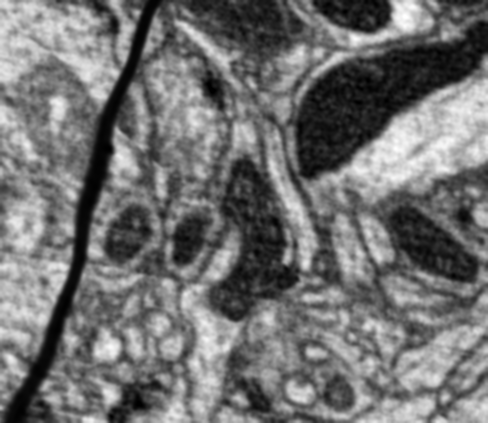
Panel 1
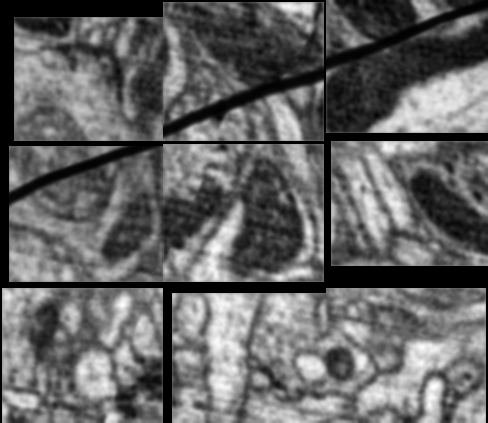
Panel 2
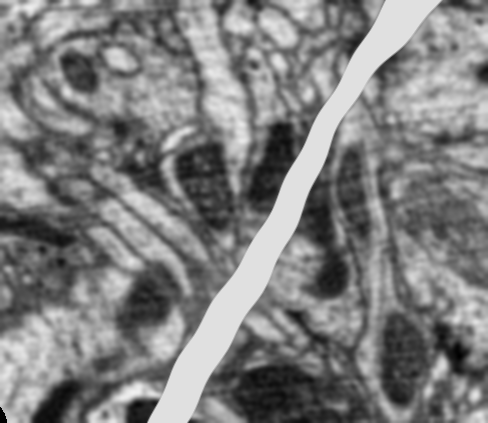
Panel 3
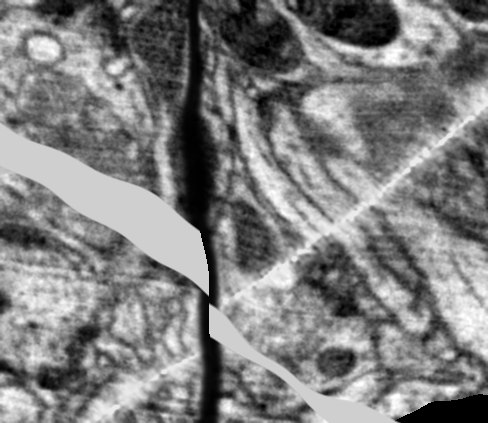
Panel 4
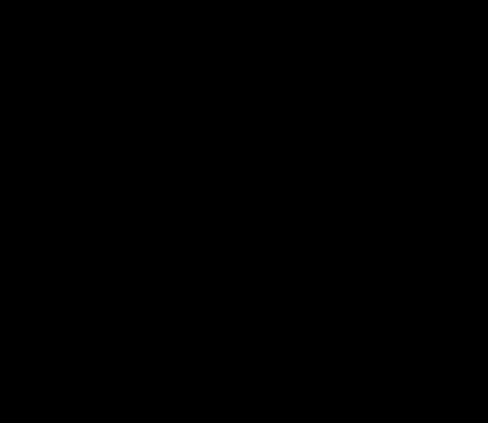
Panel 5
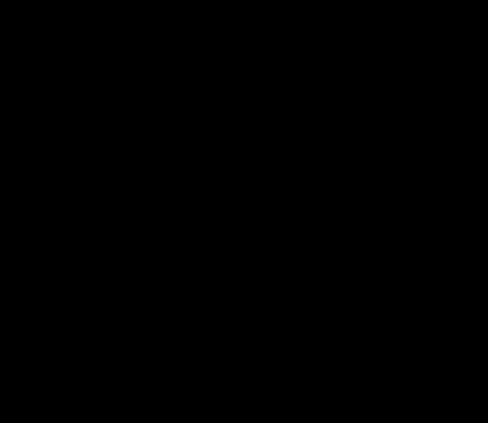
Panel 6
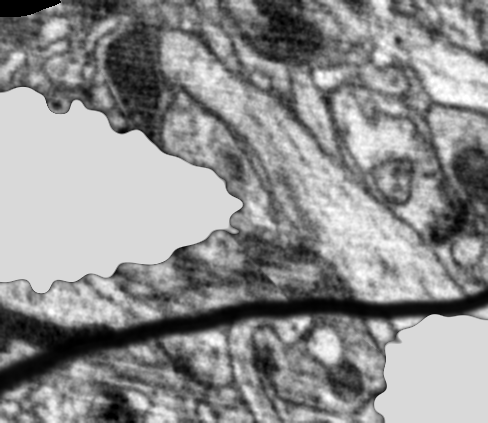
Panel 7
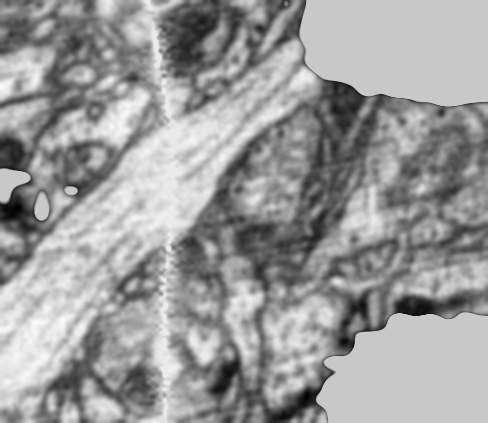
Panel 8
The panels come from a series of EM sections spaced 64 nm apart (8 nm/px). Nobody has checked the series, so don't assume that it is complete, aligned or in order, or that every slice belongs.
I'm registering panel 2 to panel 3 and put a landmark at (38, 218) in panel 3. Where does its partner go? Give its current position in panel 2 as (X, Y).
(440, 226)

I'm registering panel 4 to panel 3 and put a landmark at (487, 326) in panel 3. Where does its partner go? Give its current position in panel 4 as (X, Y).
(73, 35)

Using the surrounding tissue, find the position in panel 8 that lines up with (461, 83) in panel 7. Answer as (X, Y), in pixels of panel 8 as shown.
(14, 77)

